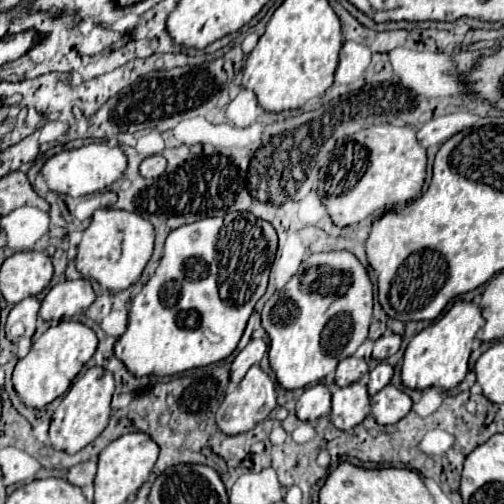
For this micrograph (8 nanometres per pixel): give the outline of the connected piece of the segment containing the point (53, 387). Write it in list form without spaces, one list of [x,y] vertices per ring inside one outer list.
[[[60,322],[56,326],[50,326],[40,338],[34,340],[28,356],[18,360],[14,368],[12,384],[20,400],[28,408],[44,408],[58,396],[66,394],[74,376],[82,370],[82,366],[96,352],[96,344],[98,340],[96,340],[94,330],[80,322]]]

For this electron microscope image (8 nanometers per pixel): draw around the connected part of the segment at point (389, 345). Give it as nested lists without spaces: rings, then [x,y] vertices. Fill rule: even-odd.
[[[388,330],[384,336],[380,336],[380,338],[374,342],[372,358],[376,358],[376,360],[384,360],[384,358],[388,358],[388,356],[392,356],[392,354],[398,352],[400,344],[402,344],[402,338],[400,338],[398,334],[394,334],[394,332]]]

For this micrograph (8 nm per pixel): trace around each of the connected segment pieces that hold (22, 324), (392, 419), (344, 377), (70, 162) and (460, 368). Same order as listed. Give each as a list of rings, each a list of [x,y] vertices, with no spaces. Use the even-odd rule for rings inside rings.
[[[28,296],[14,304],[6,320],[6,336],[12,342],[18,342],[20,336],[32,338],[36,330],[36,314],[40,310],[40,300],[36,296]]]
[[[388,384],[376,396],[370,398],[370,406],[372,416],[376,418],[378,424],[396,424],[410,412],[412,398],[406,392],[398,390],[396,386]]]
[[[348,356],[336,368],[336,384],[338,386],[346,386],[346,384],[352,384],[352,382],[358,382],[364,374],[368,374],[366,360]]]
[[[91,142],[74,150],[64,150],[60,154],[54,154],[44,162],[40,174],[44,176],[48,188],[54,192],[68,194],[68,196],[86,196],[104,190],[106,186],[116,182],[122,176],[124,168],[126,168],[126,156],[118,146],[114,148],[104,142]]]
[[[456,300],[442,316],[440,320],[434,320],[428,328],[418,332],[406,352],[404,352],[404,364],[402,364],[402,384],[406,388],[430,388],[440,386],[442,390],[450,390],[452,386],[458,386],[466,372],[468,372],[468,358],[472,352],[472,342],[476,332],[484,326],[484,318],[480,312],[480,306],[474,302]]]

